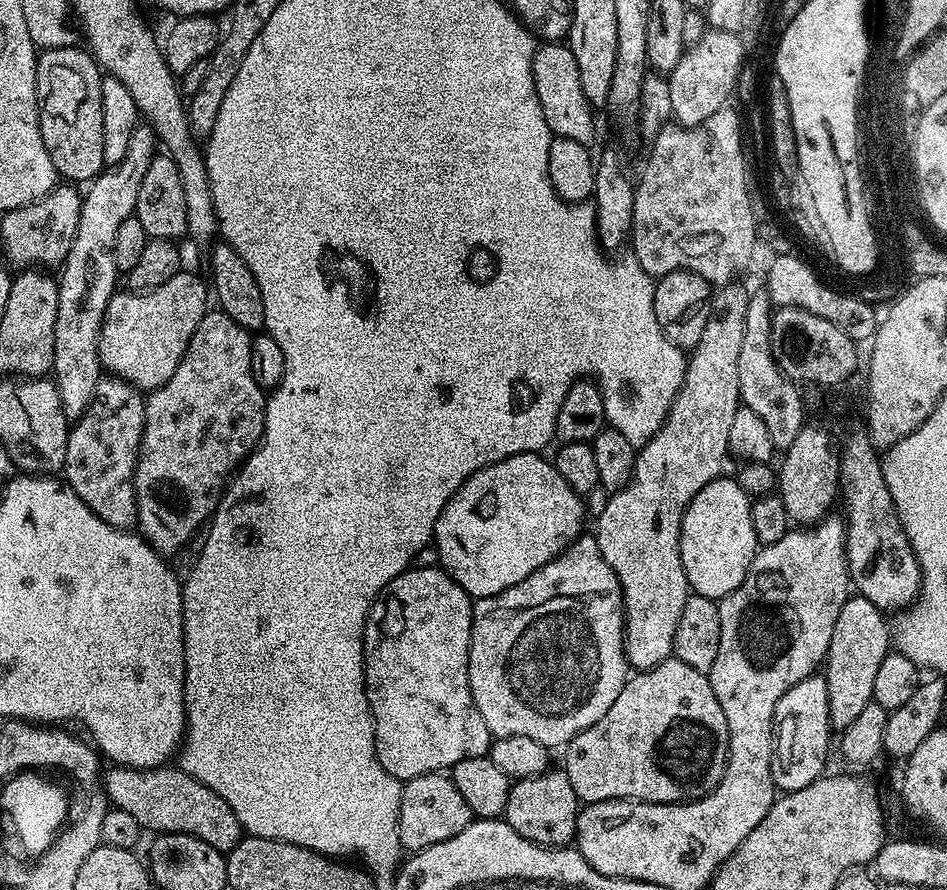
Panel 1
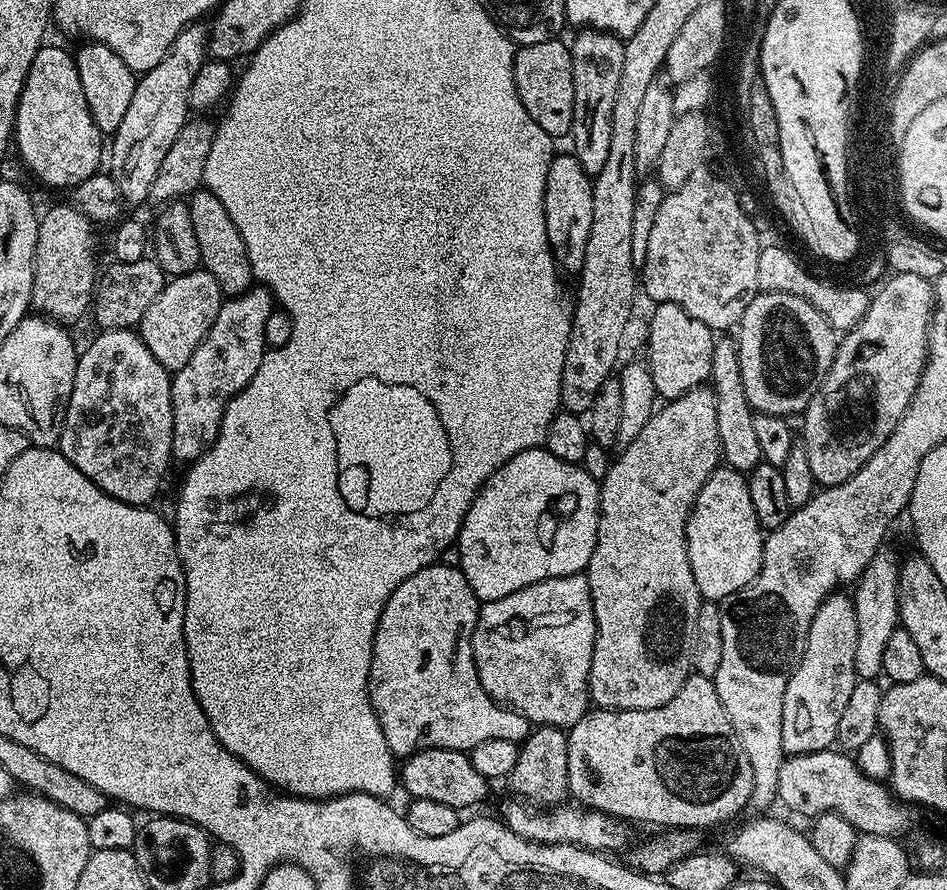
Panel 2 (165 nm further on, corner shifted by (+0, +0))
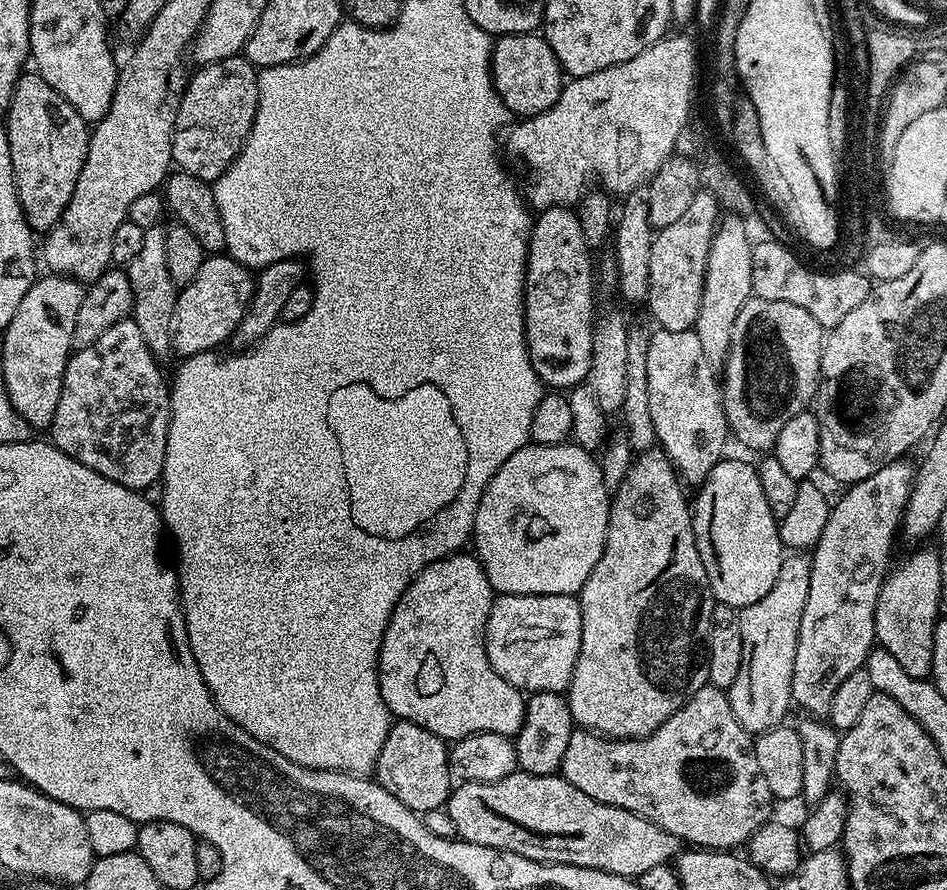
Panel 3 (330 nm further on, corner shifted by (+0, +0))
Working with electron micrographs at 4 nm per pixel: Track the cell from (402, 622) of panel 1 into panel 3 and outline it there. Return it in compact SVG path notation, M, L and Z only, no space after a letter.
M453 554L433 564L427 564L408 583L406 590L398 598L398 602L390 614L390 622L386 626L386 634L382 638L382 646L380 647L380 661L378 662L380 693L386 702L388 711L392 713L396 720L414 722L418 726L430 730L430 734L438 734L446 742L455 742L467 736L482 734L483 732L486 734L502 734L509 738L515 738L520 732L520 727L524 721L526 696L520 689L510 686L510 682L506 682L506 678L502 678L502 674L498 674L498 670L494 670L494 666L490 666L490 658L486 654L486 646L484 645L484 632L486 631L486 622L490 618L494 593L490 582L486 578L486 570L482 570L480 561L476 559L475 555L464 555Z

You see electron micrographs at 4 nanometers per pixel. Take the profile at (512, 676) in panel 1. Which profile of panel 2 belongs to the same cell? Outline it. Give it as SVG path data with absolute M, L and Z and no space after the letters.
M587 575L546 578L522 590L514 590L514 594L506 594L506 598L481 603L472 635L472 653L478 678L490 698L522 714L529 725L545 724L567 730L573 728L590 708L588 679L595 637L596 619Z

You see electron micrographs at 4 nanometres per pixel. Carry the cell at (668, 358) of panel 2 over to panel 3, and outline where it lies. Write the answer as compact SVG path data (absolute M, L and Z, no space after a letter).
M657 327L650 335L647 351L647 389L650 396L650 417L656 431L655 443L672 459L672 465L685 485L699 486L710 474L712 467L725 455L724 447L730 441L727 416L721 396L721 381L702 355L702 346L694 330L666 330Z

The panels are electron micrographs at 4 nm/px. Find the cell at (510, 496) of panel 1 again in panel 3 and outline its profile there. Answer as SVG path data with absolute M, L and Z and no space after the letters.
M575 442L566 444L555 444L546 446L545 444L529 443L522 450L510 454L506 462L490 478L482 498L478 502L478 510L474 514L474 526L472 527L471 543L476 543L474 555L480 561L482 570L486 570L486 578L490 582L493 593L505 596L545 596L546 594L562 594L563 596L576 596L580 587L590 578L590 570L598 566L598 558L602 558L602 550L606 542L606 530L608 529L608 506L610 503L610 493L606 490L604 481L604 470L599 459L596 460L591 451L580 448Z

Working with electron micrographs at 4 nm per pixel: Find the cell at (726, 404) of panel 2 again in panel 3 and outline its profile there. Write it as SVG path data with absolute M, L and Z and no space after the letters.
M733 214L721 219L710 246L710 258L706 262L706 274L704 275L702 302L694 325L694 331L698 334L698 342L702 346L702 355L706 357L706 362L710 362L714 370L723 369L727 362L738 310L742 310L744 303L753 297L751 261L752 246L746 240L742 220Z

